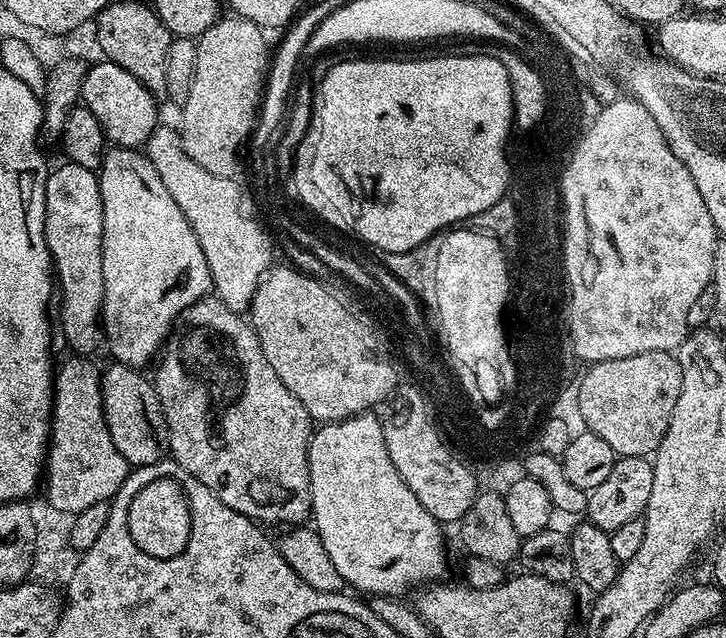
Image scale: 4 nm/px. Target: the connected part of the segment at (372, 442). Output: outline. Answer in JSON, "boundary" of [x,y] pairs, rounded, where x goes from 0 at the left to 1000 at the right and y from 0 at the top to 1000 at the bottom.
{"boundary":[[[511,644],[497,646],[494,652],[483,658],[463,658],[459,665],[441,665],[430,679],[430,691],[424,701],[424,735],[427,737],[427,768],[430,770],[430,801],[427,804],[428,820],[435,834],[444,843],[444,856],[449,856],[449,868],[455,868],[455,881],[471,900],[475,917],[497,922],[501,931],[515,934],[544,934],[547,937],[561,936],[566,922],[577,923],[580,918],[594,917],[596,912],[606,912],[613,908],[612,895],[617,890],[617,865],[612,861],[612,834],[607,817],[598,813],[584,798],[581,787],[570,781],[565,762],[554,755],[548,737],[543,737],[543,724],[537,724],[537,705],[532,705],[532,687],[529,685],[529,668],[525,654]]]}

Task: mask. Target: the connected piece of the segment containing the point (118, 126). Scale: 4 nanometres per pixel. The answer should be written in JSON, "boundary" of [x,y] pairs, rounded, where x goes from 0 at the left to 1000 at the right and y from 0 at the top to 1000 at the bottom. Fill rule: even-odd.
{"boundary":[[[128,99],[117,116],[110,157],[114,168],[124,171],[129,185],[135,185],[145,215],[158,230],[197,234],[207,210],[218,197],[216,152],[201,141],[201,135],[196,135],[196,129],[190,129],[190,122],[179,116],[179,110],[168,110],[168,103],[161,100]]]}

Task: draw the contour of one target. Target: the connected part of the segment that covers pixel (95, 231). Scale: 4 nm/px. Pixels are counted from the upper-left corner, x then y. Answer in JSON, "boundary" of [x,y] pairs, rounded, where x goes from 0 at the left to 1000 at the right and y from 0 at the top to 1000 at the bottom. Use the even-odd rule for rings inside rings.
{"boundary":[[[87,254],[70,265],[63,279],[63,329],[61,331],[61,365],[63,367],[63,386],[72,400],[72,418],[74,439],[80,447],[80,470],[83,464],[83,514],[88,519],[88,533],[99,544],[98,550],[107,558],[131,560],[136,545],[145,544],[143,511],[140,491],[143,486],[143,437],[140,436],[140,304],[138,303],[138,277],[131,268],[118,260],[107,260],[98,254]]]}

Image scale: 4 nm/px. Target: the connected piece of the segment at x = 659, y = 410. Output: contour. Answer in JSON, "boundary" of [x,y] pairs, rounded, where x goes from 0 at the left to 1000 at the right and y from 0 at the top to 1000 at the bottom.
{"boundary":[[[891,552],[871,558],[842,571],[829,571],[815,588],[807,588],[803,621],[799,630],[803,644],[798,657],[804,660],[809,676],[824,680],[840,697],[850,716],[891,715],[897,716],[917,680],[917,668],[923,668],[923,654],[928,650],[928,636],[934,630],[934,618],[939,611],[939,574],[935,563],[923,552]]]}

